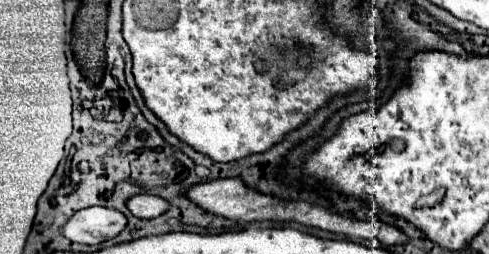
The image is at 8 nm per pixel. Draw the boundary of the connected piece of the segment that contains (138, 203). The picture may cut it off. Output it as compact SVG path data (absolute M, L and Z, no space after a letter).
M150 194L132 196L132 200L128 200L126 206L136 218L156 218L162 212L168 210L168 202L166 200L162 200L158 196L150 196Z

